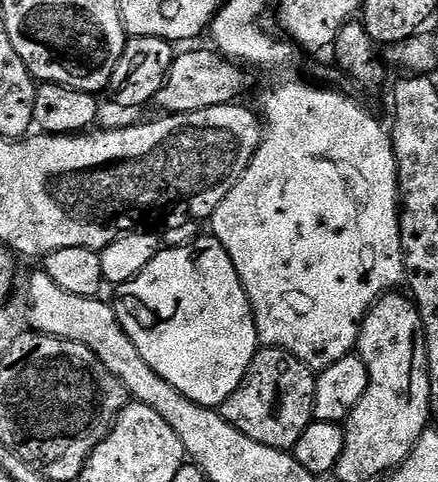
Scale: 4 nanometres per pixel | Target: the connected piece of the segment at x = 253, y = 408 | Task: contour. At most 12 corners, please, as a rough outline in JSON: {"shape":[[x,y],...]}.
{"shape":[[260,348],[225,399],[227,422],[294,450],[315,411],[316,374]]}

